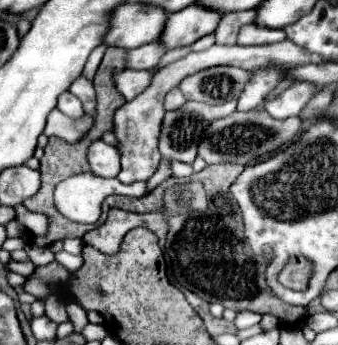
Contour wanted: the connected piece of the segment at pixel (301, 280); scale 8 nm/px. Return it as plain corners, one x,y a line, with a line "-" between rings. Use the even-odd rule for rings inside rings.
291,258
279,274
279,282
293,290
307,290
309,278
313,274
313,262
309,258

